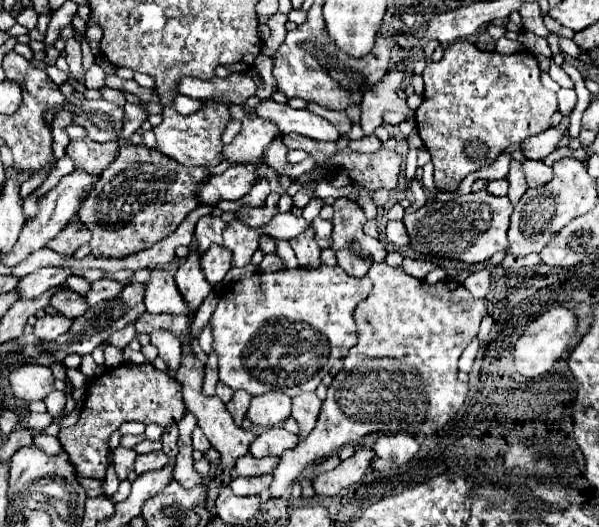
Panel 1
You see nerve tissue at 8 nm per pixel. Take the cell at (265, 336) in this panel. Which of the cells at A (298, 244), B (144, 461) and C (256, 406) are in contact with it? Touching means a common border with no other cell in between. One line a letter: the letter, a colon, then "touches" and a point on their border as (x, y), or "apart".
A: touches (309, 268)
B: apart
C: touches (273, 391)

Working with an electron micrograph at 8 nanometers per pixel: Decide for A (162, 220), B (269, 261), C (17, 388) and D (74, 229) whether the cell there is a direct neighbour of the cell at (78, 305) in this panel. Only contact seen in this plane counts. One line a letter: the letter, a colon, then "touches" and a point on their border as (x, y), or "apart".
A: apart
B: apart
C: apart
D: apart

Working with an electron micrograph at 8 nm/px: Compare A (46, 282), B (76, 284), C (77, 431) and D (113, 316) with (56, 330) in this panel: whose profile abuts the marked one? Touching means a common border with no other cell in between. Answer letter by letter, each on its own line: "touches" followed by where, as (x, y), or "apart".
A: apart
B: apart
C: apart
D: touches (63, 333)

